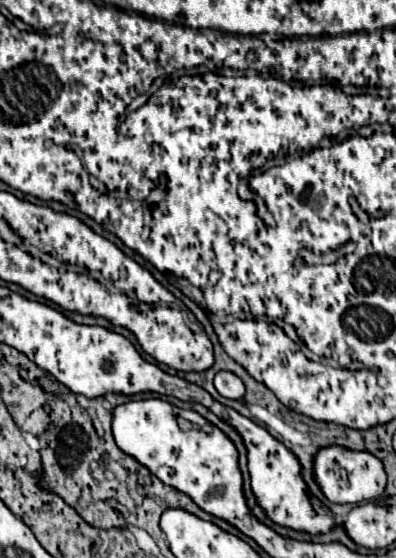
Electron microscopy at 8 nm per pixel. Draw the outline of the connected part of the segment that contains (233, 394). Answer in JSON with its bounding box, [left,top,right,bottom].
[215,372,245,400]

